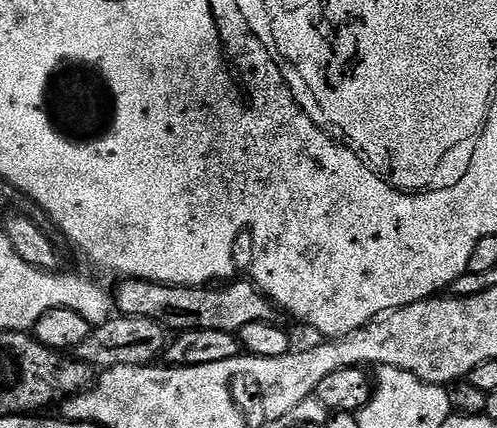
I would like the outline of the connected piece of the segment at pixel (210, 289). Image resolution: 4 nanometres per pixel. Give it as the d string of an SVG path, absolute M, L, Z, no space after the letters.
M125 277L115 291L115 307L120 314L131 317L147 317L151 321L160 323L162 327L173 333L190 331L191 329L223 329L239 333L243 325L251 325L255 321L264 323L277 323L279 308L268 295L262 293L257 284L252 281L246 283L229 283L226 287L221 285L174 285L171 283L156 283L150 279L134 279Z

